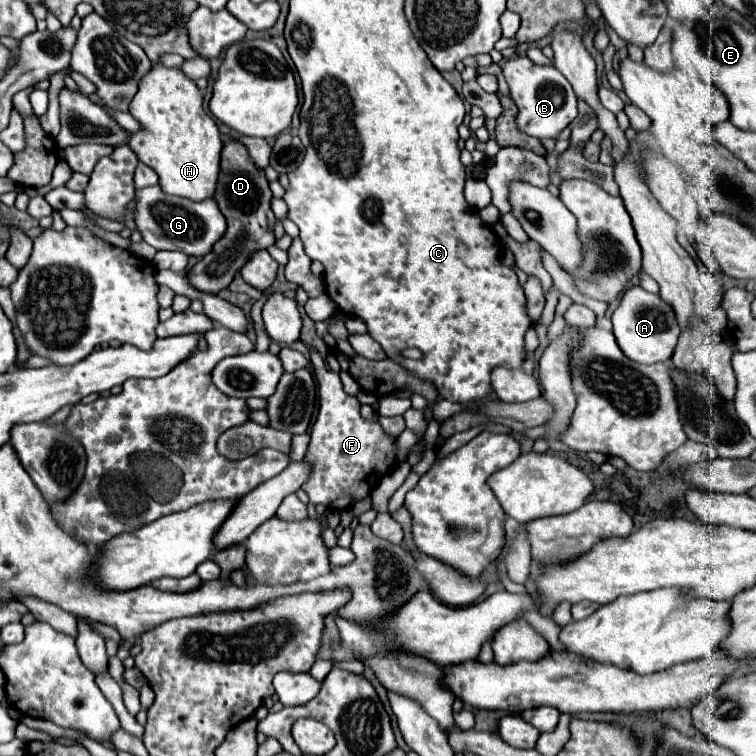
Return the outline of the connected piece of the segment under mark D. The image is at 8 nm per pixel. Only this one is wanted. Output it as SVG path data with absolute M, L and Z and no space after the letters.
M225 138L221 150L221 172L215 190L215 202L219 204L223 216L227 218L227 232L225 236L213 246L215 256L203 256L189 272L187 280L193 288L209 294L217 294L219 290L227 288L239 268L249 260L255 250L269 248L275 244L275 216L271 210L271 190L265 178L265 172L249 158L247 148L235 140Z

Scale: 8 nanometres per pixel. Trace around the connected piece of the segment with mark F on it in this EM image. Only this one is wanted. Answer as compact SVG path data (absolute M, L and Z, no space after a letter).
M309 348L309 354L319 382L319 414L311 428L311 444L305 454L305 460L313 464L313 470L311 478L303 484L303 490L313 504L325 504L331 510L345 510L363 500L395 466L395 438L385 434L379 422L363 420L359 400L343 390L339 374L325 368L325 362L315 348Z

